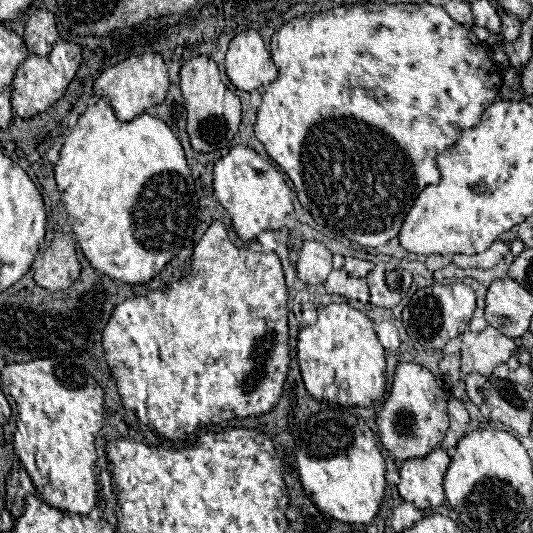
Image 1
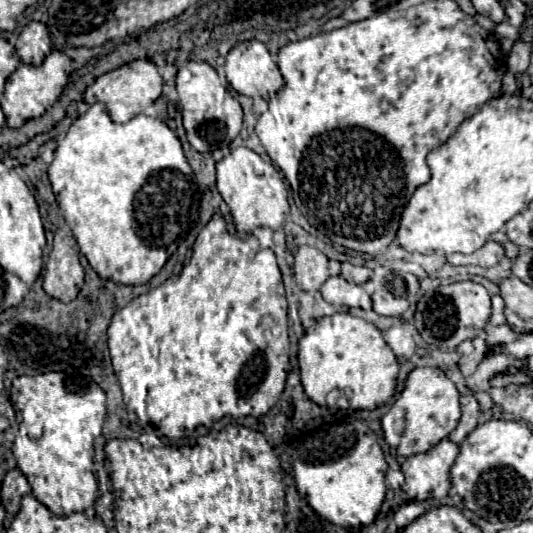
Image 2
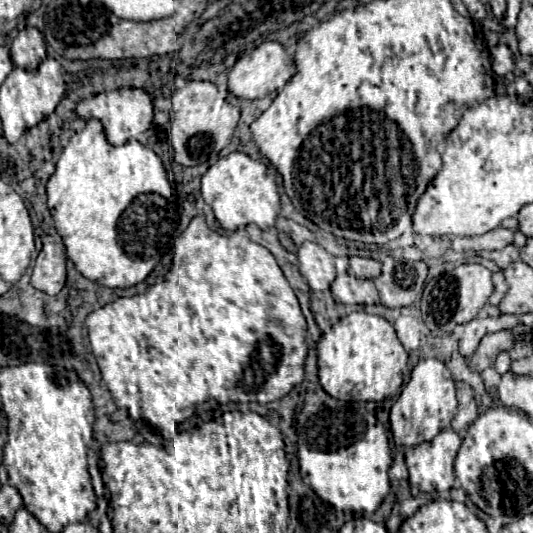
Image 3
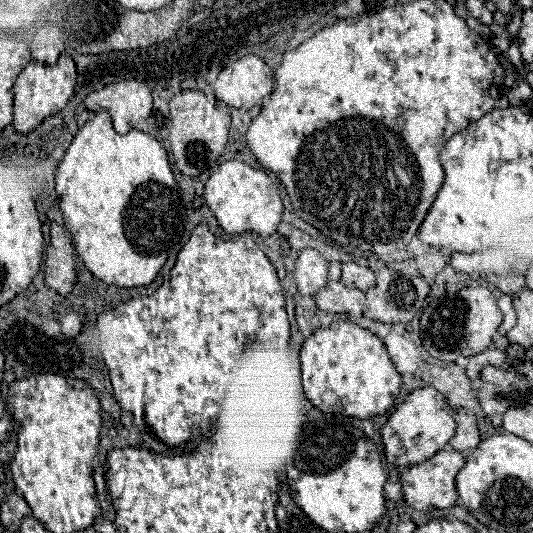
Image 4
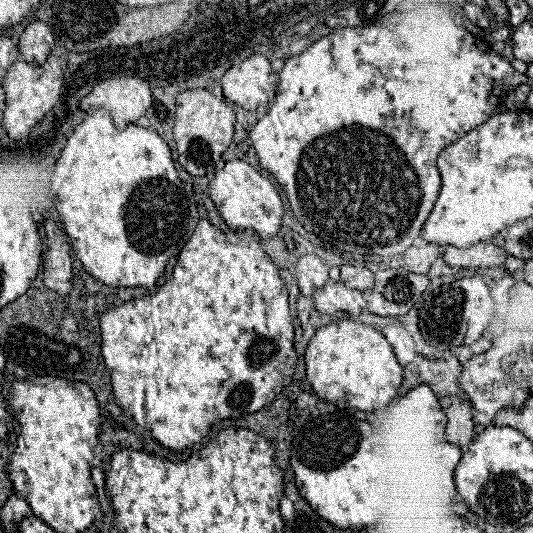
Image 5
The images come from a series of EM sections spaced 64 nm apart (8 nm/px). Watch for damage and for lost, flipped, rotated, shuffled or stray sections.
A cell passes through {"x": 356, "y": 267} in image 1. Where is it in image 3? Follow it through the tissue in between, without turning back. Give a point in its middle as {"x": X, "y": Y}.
{"x": 362, "y": 269}

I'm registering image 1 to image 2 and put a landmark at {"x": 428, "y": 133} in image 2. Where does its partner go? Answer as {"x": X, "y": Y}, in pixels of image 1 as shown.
{"x": 433, "y": 135}

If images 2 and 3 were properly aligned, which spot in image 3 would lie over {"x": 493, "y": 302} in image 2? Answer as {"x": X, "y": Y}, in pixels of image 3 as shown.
{"x": 493, "y": 283}

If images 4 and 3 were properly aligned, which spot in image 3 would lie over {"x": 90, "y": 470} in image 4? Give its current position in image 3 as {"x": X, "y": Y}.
{"x": 85, "y": 467}

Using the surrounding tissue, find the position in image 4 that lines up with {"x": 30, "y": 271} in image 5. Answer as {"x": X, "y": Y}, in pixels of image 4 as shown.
{"x": 32, "y": 270}

